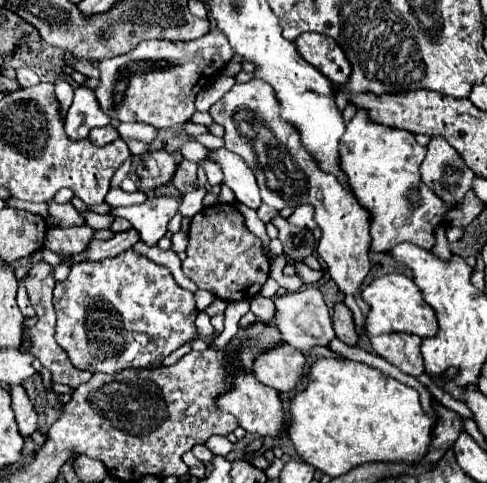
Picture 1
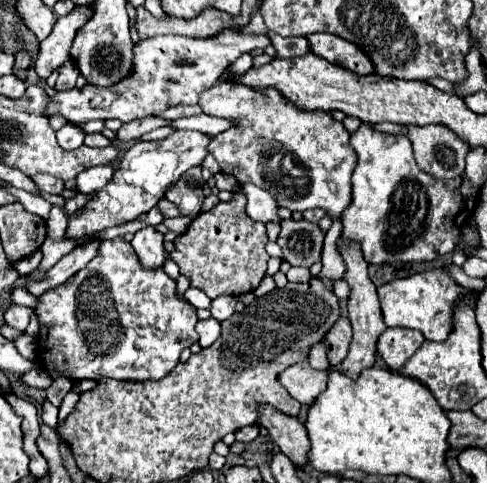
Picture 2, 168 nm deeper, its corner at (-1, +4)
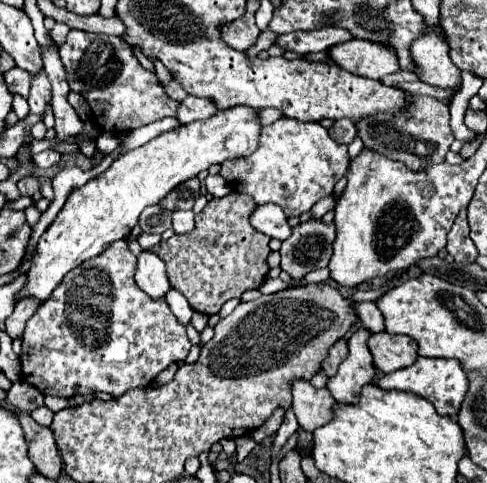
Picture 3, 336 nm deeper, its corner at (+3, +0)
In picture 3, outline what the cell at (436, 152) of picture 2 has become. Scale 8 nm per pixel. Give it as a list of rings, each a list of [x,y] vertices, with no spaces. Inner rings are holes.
[[[412,94],[412,108],[404,116],[388,118],[384,114],[376,118],[364,118],[364,122],[358,122],[358,134],[364,140],[364,146],[380,150],[380,154],[388,158],[396,158],[404,162],[410,170],[422,170],[434,164],[440,164],[446,160],[446,154],[450,152],[452,142],[456,140],[450,130],[450,112],[448,106],[430,98],[430,96],[418,96]]]

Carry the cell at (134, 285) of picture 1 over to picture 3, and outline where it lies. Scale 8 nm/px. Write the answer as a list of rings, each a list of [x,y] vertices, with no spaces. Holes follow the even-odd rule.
[[[126,240],[112,242],[104,254],[98,254],[66,274],[60,286],[26,322],[24,344],[20,354],[22,378],[42,394],[72,398],[76,394],[108,392],[110,396],[126,390],[148,386],[172,362],[182,362],[190,352],[186,326],[172,314],[166,298],[150,298],[136,282],[136,256],[128,250]]]

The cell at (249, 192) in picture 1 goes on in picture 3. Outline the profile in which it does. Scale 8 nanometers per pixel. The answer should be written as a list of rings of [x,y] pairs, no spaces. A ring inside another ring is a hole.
[[[262,204],[256,206],[256,210],[250,216],[250,224],[260,230],[262,234],[278,240],[286,240],[290,236],[290,226],[286,222],[284,212],[276,204]]]

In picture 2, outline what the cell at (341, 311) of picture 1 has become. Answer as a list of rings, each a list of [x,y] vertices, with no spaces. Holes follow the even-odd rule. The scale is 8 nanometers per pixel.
[[[340,318],[336,322],[336,326],[326,336],[326,356],[328,356],[328,362],[332,366],[340,364],[346,358],[350,342],[352,342],[350,320],[348,318]]]

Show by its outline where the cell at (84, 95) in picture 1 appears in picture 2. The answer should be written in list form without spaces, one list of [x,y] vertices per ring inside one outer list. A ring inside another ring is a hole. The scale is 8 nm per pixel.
[[[68,124],[68,126],[64,126],[64,128],[60,128],[60,130],[56,132],[56,142],[58,142],[58,146],[60,146],[62,150],[76,150],[76,148],[82,146],[84,136],[86,136],[86,134],[84,134],[78,126]]]

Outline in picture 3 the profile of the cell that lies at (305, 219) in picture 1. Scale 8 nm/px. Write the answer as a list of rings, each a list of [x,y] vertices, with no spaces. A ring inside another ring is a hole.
[[[328,196],[328,198],[322,198],[320,202],[316,202],[316,206],[312,206],[310,214],[312,214],[314,220],[320,220],[328,210],[334,210],[334,206],[336,206],[334,196]]]

